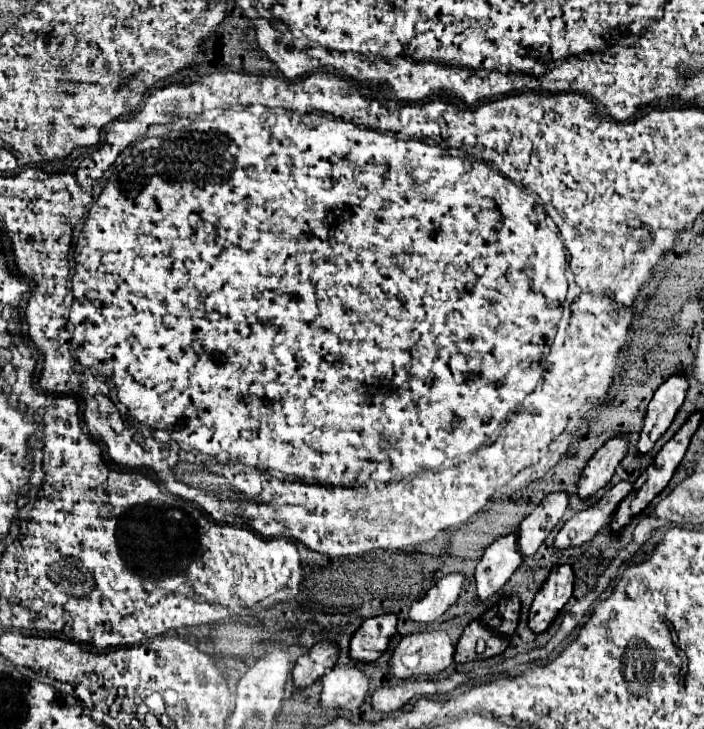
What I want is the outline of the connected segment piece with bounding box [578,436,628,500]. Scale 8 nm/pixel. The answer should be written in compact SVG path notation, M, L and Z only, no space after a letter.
M612 438L610 442L606 442L586 464L586 468L582 470L582 476L578 480L578 498L580 500L588 500L592 498L600 488L604 488L618 462L624 458L628 450L628 440L626 438Z

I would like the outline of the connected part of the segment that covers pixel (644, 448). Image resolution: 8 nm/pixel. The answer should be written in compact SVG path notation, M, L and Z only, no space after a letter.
M672 376L668 378L654 394L654 398L648 404L648 412L644 416L644 426L640 432L640 440L636 446L636 456L646 456L656 440L668 430L672 424L678 408L684 402L688 390L688 380L684 376Z

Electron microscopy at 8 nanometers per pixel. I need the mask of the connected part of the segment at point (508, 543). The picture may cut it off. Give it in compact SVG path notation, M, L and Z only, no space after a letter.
M516 534L498 538L492 546L486 548L484 556L476 566L476 600L484 602L498 594L498 590L508 582L508 578L522 564L522 556L516 548Z

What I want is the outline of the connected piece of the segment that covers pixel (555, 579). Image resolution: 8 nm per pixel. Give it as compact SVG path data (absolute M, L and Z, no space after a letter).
M556 566L550 572L548 580L536 594L530 608L528 626L534 634L546 632L548 626L556 620L556 616L572 596L572 586L574 586L574 574L570 566Z

